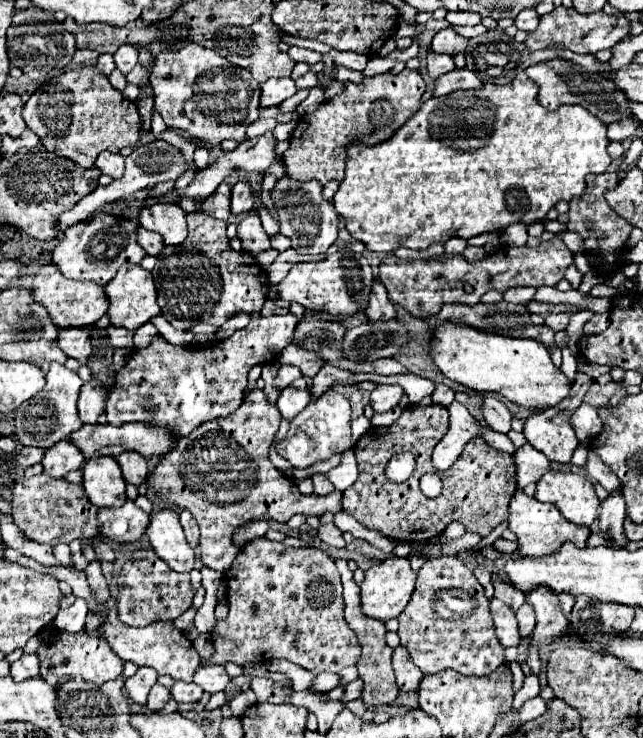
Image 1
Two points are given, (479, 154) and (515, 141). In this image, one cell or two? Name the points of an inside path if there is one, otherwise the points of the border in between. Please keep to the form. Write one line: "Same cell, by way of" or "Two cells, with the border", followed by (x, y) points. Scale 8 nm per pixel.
Same cell, by way of (500, 157)

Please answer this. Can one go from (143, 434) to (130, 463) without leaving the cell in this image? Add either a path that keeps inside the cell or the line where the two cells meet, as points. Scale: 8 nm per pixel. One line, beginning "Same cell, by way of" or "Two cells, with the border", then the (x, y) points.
Two cells, with the border (115, 458), (118, 457), (118, 454), (127, 451), (136, 451), (137, 453), (143, 455), (143, 457), (146, 457), (147, 460)

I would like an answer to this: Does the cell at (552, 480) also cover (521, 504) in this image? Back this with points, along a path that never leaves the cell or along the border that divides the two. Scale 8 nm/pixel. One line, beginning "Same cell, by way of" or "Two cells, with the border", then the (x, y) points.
Two cells, with the border (534, 496), (535, 499), (543, 503), (554, 505), (554, 508), (557, 508), (567, 521), (579, 527), (590, 528)

